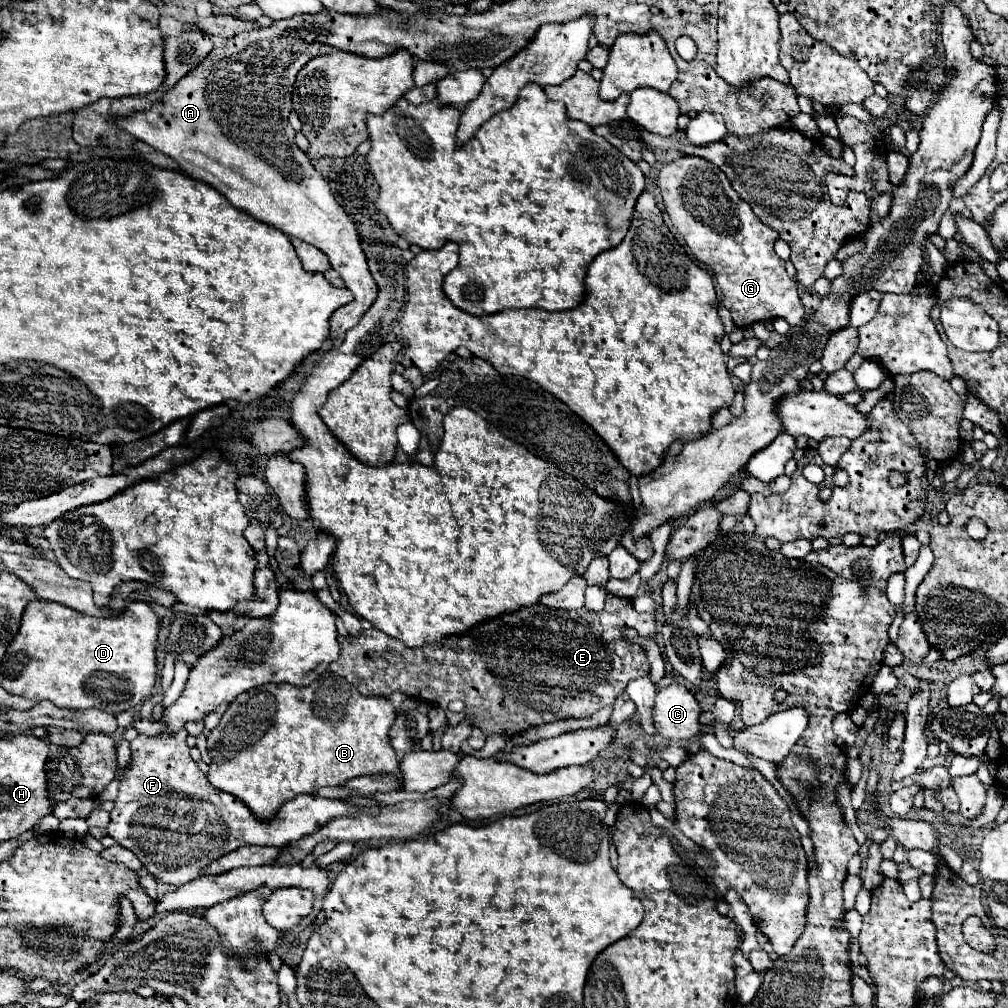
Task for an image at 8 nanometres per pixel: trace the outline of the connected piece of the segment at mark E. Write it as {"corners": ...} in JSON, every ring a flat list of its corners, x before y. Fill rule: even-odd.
{"corners":[[608,593,604,609,598,613,588,611,586,607,576,611,554,611,536,603,520,607,516,613,502,613,500,617,478,623,460,635,444,637,442,643,422,645,420,649,408,649,402,641,396,641,372,627,362,631,358,637,340,637,340,659,330,665,330,671,356,685,362,695,384,693,384,697,388,697,394,691,402,691,410,697,440,705,446,711,450,725,470,721,472,727,478,727,486,737,514,737,530,727,562,719,592,717,598,709,612,705,616,697,626,691,632,679,648,675,650,663,644,649,638,643,628,643,624,639,626,627,634,627,642,637,654,637,656,633,656,621,650,613,638,613,630,599,612,593],[456,699,464,703,460,713,452,713,448,709,448,703]]}

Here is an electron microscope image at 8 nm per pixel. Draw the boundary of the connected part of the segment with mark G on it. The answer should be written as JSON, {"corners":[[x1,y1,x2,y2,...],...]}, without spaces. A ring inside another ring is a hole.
{"corners":[[680,157,660,169,658,187,666,213,692,255,714,271,722,305,732,313,736,327,744,329,752,323,778,317,786,319,792,327,804,325,806,311,800,303,796,281,788,277,784,261,774,251,778,233,758,221,746,201,732,199,736,191,724,171,702,157]]}

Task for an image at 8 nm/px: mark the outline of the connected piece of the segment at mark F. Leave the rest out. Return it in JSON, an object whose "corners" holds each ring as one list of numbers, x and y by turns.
{"corners":[[182,729,174,737,168,737,168,739,139,735,130,742,132,767,126,774,126,779,120,783,120,791,114,801,114,809,110,813,110,825,108,825,108,835,114,837,118,845,134,851,136,857,148,869,148,873,154,875,156,879,162,879,164,883,180,887,200,877,202,869,208,863,222,857,224,853,230,853,242,847,244,843,284,847,288,845,288,841,296,841,308,833,314,833,332,817,352,815,358,811,358,807,350,807,338,799,300,795,300,797,294,797,292,801,286,801,280,807,280,813,272,817,272,821,266,821,266,823,256,821,256,817,252,817,252,811,238,797,232,797,210,785,206,773,202,773,198,765,192,761,190,749,186,745,186,737,188,733,186,729]]}

